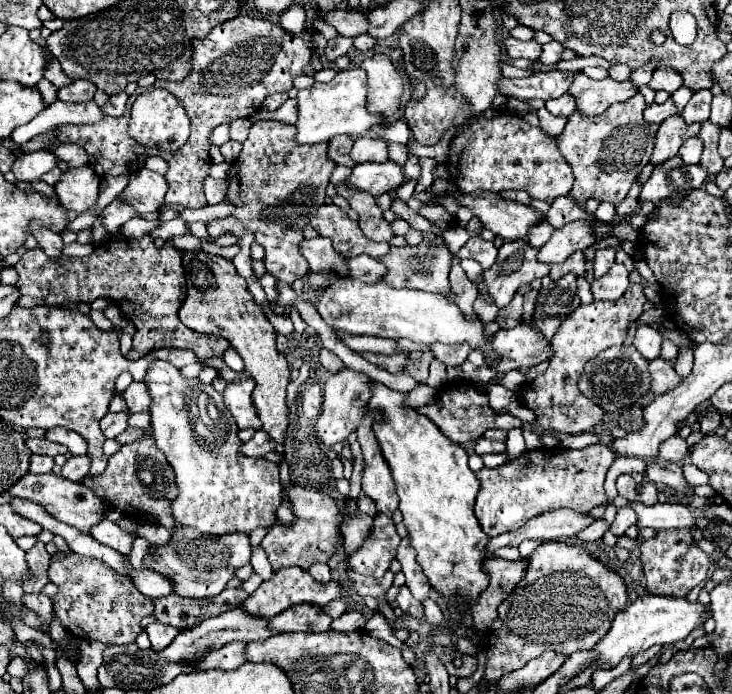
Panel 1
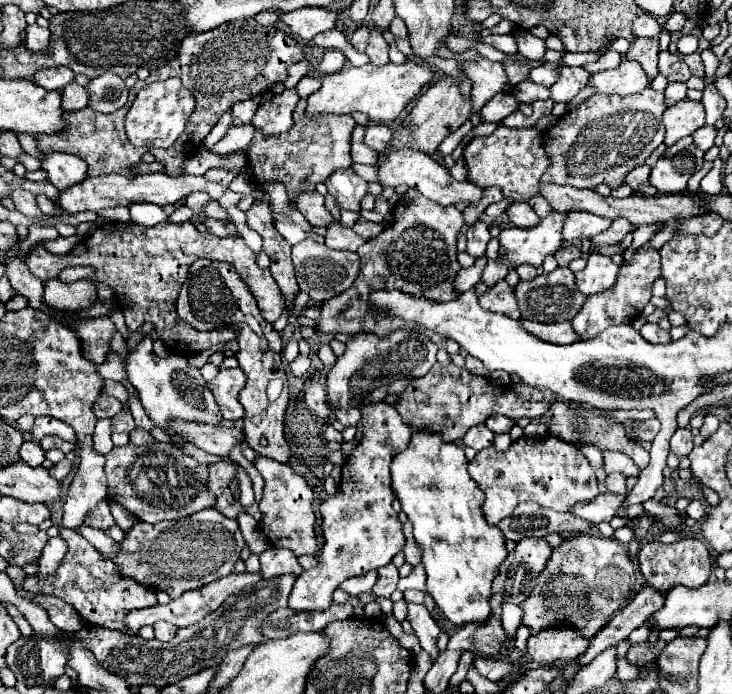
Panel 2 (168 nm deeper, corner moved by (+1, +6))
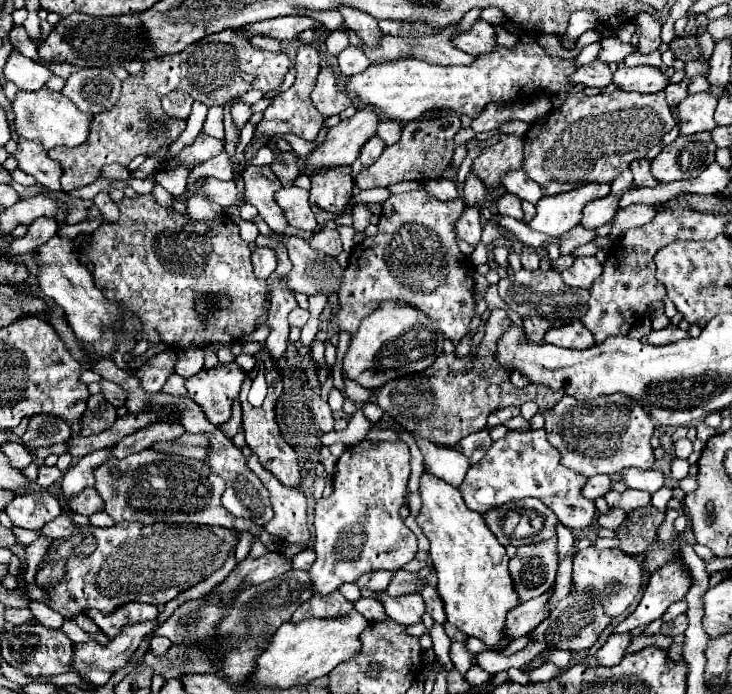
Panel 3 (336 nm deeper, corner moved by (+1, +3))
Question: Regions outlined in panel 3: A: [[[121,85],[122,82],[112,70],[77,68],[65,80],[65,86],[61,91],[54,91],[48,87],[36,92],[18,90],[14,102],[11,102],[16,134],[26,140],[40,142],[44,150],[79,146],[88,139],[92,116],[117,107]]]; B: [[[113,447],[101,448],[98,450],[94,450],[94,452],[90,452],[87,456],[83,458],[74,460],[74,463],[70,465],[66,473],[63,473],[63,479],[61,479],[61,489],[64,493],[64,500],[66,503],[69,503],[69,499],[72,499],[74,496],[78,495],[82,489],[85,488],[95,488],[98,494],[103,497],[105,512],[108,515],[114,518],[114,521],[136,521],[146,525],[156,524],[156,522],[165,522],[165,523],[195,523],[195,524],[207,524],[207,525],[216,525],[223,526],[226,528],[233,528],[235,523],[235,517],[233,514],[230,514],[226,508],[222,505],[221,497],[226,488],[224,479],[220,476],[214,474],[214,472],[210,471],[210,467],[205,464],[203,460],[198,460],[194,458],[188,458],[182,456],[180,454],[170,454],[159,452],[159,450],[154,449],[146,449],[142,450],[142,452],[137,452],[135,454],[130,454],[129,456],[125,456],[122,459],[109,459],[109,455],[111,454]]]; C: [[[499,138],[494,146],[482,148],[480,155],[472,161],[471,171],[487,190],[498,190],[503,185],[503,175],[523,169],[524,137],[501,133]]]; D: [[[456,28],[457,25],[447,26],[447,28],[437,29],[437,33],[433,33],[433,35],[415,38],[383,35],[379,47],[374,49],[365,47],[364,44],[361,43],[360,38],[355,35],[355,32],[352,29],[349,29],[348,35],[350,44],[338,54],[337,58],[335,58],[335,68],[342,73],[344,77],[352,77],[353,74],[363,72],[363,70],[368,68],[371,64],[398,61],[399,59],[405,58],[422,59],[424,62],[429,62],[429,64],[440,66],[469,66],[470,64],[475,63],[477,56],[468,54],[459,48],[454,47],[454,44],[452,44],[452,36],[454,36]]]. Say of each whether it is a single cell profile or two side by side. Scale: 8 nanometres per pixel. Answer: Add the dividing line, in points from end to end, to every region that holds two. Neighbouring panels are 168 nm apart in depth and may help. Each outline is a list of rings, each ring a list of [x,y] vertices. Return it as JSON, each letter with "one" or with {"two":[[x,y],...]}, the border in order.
{"A":{"two":[[61,90],[80,110],[93,114]]},"B":{"two":[[109,459],[104,461],[93,472],[95,478],[93,487]]},"C":"one","D":{"two":[[350,44],[357,45],[371,63]]}}

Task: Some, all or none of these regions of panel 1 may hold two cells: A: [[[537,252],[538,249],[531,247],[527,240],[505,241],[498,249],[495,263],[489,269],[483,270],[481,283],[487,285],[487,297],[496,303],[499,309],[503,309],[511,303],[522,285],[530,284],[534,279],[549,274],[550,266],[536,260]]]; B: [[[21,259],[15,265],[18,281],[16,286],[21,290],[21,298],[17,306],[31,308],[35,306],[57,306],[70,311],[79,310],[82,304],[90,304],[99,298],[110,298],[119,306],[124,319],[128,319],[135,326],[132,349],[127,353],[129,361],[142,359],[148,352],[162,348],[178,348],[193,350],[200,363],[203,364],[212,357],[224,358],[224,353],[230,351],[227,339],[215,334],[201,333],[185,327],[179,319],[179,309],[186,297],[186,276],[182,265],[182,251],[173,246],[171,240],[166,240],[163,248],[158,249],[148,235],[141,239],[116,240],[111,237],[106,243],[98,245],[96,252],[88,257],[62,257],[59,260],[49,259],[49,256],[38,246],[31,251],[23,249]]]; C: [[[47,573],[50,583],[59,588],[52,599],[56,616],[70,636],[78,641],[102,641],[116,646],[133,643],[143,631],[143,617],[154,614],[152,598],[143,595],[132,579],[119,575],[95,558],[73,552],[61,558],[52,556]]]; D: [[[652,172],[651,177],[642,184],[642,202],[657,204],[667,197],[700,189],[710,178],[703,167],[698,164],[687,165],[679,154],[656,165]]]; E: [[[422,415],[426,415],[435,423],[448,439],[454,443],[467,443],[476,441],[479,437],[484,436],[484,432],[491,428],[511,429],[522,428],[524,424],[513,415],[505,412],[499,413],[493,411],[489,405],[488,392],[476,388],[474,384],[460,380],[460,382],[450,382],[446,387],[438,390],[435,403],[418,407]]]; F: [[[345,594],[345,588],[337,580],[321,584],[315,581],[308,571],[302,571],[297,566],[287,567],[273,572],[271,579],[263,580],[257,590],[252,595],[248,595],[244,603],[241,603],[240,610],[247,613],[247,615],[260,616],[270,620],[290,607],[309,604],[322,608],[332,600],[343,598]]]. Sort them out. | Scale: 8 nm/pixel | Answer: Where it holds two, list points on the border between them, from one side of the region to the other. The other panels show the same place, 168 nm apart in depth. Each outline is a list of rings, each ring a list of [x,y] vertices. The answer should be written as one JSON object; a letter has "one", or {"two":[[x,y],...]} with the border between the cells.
{"A":"one","B":"one","C":"one","D":"one","E":"one","F":"one"}

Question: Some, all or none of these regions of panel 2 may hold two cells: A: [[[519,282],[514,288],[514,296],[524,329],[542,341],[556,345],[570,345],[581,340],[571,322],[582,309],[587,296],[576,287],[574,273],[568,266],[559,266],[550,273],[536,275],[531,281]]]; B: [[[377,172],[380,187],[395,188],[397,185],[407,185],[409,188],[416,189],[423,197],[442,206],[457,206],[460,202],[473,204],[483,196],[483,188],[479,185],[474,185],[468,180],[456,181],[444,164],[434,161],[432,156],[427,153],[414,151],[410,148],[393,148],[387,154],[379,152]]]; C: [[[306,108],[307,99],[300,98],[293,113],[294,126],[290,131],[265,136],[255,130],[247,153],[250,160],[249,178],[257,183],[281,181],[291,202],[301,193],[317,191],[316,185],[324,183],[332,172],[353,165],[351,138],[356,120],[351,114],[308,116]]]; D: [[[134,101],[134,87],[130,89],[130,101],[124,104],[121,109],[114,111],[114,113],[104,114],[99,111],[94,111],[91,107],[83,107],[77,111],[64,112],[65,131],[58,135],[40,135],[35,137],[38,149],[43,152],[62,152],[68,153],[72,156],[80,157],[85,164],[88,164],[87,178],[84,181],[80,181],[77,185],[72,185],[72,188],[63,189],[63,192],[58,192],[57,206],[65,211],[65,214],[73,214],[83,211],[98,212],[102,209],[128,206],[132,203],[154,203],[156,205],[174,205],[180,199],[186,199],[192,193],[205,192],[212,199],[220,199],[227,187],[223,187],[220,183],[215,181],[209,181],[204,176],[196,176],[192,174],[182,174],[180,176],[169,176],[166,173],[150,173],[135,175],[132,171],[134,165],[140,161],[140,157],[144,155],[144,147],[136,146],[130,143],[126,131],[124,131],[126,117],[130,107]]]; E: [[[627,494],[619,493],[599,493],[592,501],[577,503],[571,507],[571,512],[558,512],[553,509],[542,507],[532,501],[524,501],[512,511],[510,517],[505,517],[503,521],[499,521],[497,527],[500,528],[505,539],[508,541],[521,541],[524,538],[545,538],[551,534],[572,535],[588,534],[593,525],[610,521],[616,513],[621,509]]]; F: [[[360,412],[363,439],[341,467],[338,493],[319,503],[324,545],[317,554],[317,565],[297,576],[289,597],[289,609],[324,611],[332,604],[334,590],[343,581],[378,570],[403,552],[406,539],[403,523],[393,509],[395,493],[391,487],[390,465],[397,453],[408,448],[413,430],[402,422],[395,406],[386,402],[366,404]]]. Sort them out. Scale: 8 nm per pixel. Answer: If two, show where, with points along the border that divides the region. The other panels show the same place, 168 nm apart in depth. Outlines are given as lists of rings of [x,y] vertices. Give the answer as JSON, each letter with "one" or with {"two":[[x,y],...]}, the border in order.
{"A":{"two":[[521,320],[526,319],[545,323],[565,320],[570,322]]},"B":"one","C":"one","D":{"two":[[135,176],[126,177],[122,173],[112,172],[87,178]]},"E":{"two":[[571,513],[583,518],[594,524]]},"F":"one"}

